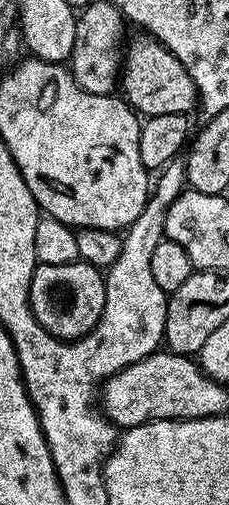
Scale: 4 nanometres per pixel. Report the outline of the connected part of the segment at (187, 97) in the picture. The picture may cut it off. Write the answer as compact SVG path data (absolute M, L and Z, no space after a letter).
M139 34L139 37L124 51L121 61L122 99L126 100L140 117L157 114L188 115L198 105L196 84L189 77L185 66L181 65L163 44L154 37Z

